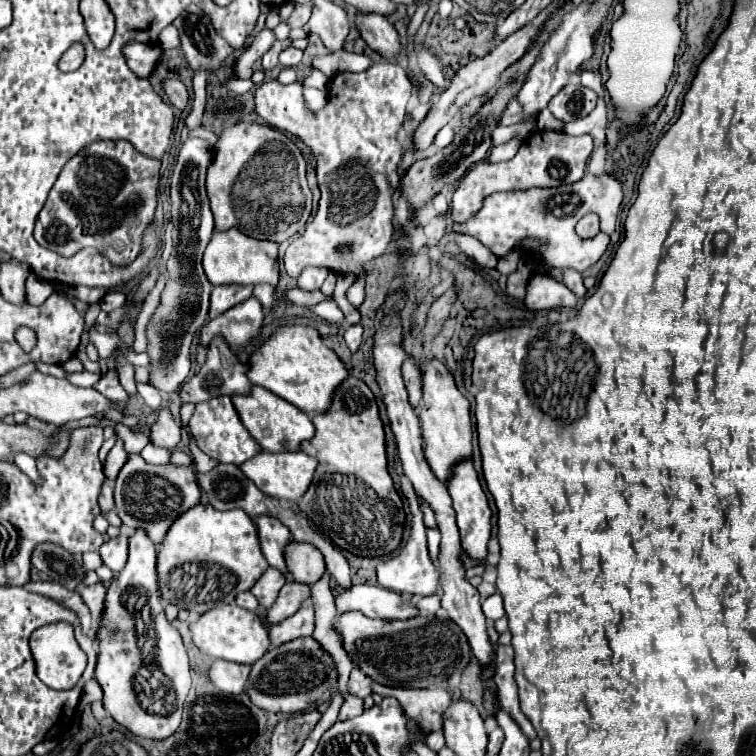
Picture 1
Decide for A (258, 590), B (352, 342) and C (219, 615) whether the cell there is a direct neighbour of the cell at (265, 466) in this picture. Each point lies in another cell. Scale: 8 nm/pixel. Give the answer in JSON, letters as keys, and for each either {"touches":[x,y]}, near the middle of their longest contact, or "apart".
{"A":"apart","B":"apart","C":"apart"}

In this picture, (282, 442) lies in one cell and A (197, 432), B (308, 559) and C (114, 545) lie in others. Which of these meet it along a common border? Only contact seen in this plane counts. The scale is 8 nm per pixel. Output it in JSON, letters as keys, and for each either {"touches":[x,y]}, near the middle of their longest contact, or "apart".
{"A":{"touches":[243,424]},"B":"apart","C":"apart"}

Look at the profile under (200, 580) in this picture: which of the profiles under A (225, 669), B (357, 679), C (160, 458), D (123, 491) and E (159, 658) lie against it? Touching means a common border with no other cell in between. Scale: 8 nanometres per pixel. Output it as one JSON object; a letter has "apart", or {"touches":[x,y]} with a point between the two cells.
{"A":"apart","B":"apart","C":"apart","D":{"touches":[177,518]},"E":{"touches":[156,577]}}

